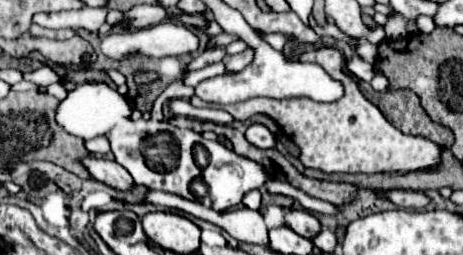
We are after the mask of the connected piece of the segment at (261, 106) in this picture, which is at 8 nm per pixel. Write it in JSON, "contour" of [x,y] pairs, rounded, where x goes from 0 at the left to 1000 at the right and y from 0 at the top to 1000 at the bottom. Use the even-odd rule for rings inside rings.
{"contour":[[[721,184],[674,192],[644,224],[648,239],[670,239],[695,255],[721,310],[743,325],[743,380],[726,404],[695,412],[661,388],[579,388],[549,380],[505,412],[479,412],[510,475],[531,475],[553,443],[592,467],[613,522],[648,576],[648,631],[657,655],[691,663],[700,678],[860,678],[877,686],[898,663],[942,671],[955,631],[955,569],[929,553],[924,537],[898,537],[868,522],[834,475],[834,459],[808,404],[799,404],[773,349],[765,302],[743,271],[743,216]],[[920,631],[920,647],[911,647]]]}

